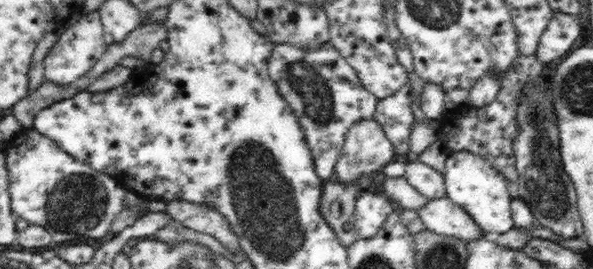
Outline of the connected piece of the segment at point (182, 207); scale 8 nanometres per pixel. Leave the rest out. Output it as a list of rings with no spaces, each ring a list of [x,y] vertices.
[[[183,199],[174,200],[166,204],[166,212],[175,221],[198,233],[214,237],[231,253],[243,253],[239,239],[231,230],[229,222],[207,205],[193,204]]]

